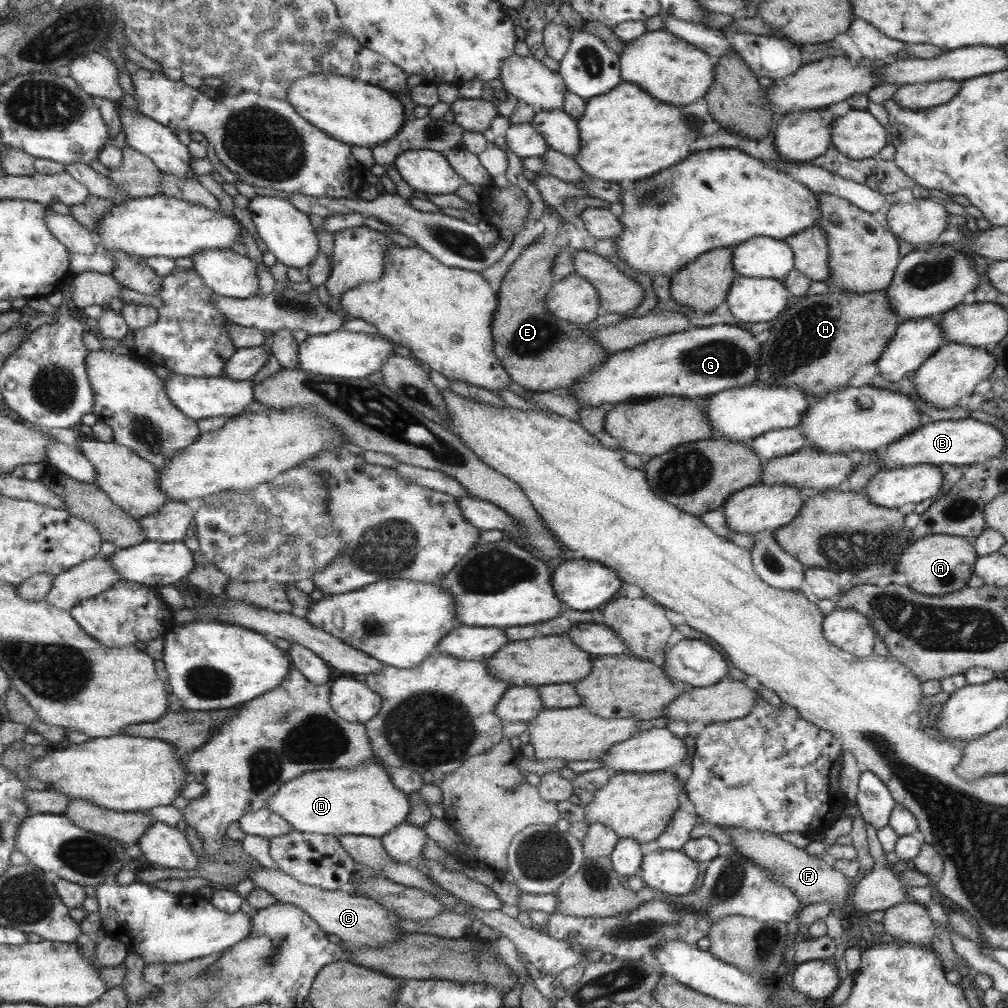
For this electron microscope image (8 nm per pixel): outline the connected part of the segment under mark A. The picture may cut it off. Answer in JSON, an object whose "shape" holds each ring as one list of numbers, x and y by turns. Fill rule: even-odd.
{"shape":[[926,535,903,550,895,570,905,577,905,585,915,592,927,596,948,595,968,586,968,580,974,574,973,567,977,557,975,546,964,537]]}

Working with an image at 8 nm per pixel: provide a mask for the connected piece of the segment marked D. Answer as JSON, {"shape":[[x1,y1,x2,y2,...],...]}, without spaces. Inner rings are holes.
{"shape":[[376,758,365,759,351,768,323,769,304,772,296,779,282,784,275,795,270,796,265,802,265,807,271,812,276,812,281,819,293,827,294,831,331,835,334,837,352,834,353,836,375,836,380,838,387,835,393,828,405,824,409,812,408,795,393,784,384,764]]}

